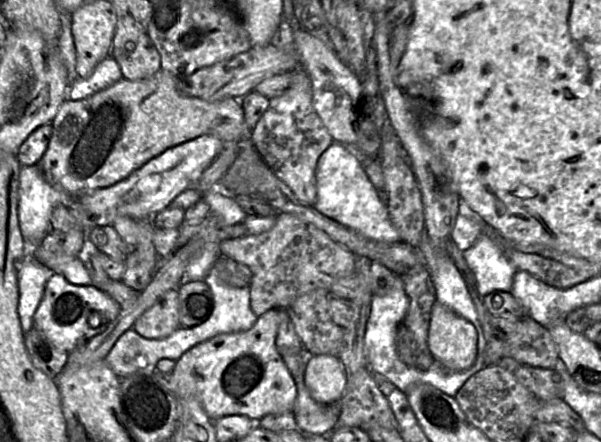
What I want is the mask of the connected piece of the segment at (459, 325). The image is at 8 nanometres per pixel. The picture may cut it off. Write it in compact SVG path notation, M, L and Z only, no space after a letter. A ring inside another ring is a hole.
M436 300L428 344L434 359L453 371L463 371L476 361L478 332L471 322Z

